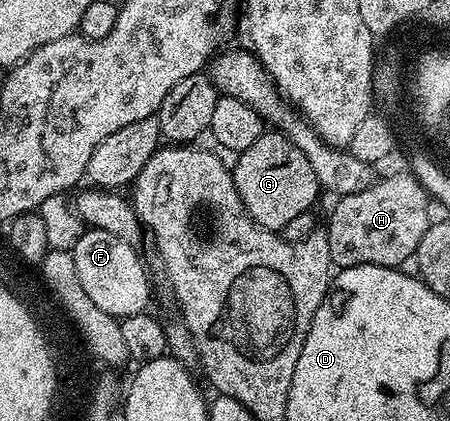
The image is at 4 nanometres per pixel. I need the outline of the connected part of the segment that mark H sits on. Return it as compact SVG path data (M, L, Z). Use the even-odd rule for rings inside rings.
M408 170L396 172L385 180L377 179L371 187L358 194L346 194L335 201L332 213L328 216L326 231L330 242L330 258L337 269L353 268L369 264L383 268L399 268L410 254L418 250L418 244L430 225L428 218L428 192L419 184Z

